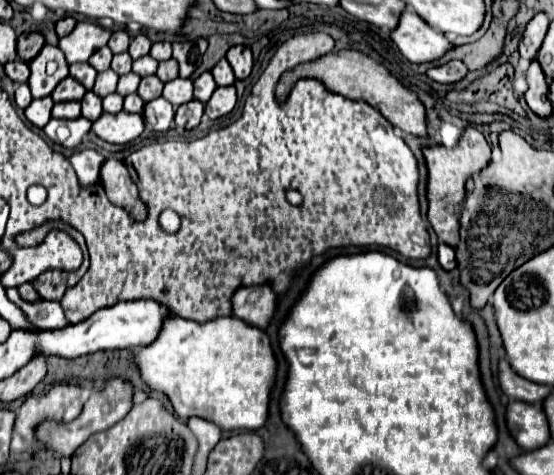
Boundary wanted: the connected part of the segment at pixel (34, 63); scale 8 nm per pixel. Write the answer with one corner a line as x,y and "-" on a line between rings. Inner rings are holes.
43,46
41,52
29,62
29,68
31,68
31,76
27,80
29,88
31,88
31,94
33,98
43,98
43,96
49,96
53,92
53,88
65,78
69,76
69,64
65,62
65,56
61,54
61,50
57,46
-
53,60
57,62
57,70
55,74
47,74
45,72
45,66
47,62

